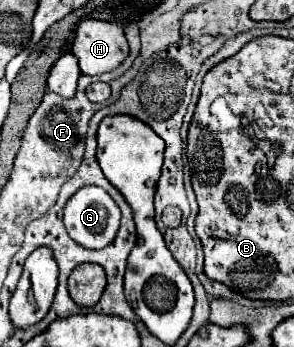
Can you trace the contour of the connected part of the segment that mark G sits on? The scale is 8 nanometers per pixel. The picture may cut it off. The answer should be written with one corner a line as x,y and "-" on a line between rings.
82,187
78,189
64,207
64,225
68,235
86,249
104,249
110,245
120,227
120,209
112,197
102,187

